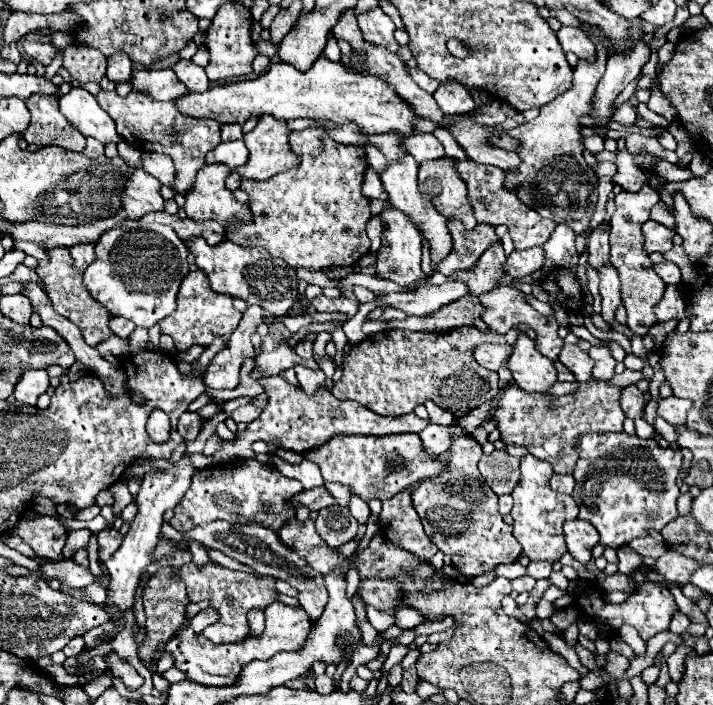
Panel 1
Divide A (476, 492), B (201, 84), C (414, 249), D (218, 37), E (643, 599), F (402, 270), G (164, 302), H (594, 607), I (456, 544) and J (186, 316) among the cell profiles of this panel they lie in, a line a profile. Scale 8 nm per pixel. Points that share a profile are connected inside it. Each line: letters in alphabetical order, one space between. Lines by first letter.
A I
B
C F
D
E H
G
J

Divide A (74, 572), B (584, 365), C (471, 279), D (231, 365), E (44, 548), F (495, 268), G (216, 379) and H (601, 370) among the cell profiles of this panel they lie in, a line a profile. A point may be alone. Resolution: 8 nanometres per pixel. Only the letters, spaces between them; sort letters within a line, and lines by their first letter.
A
B
C F
D G
E
H

